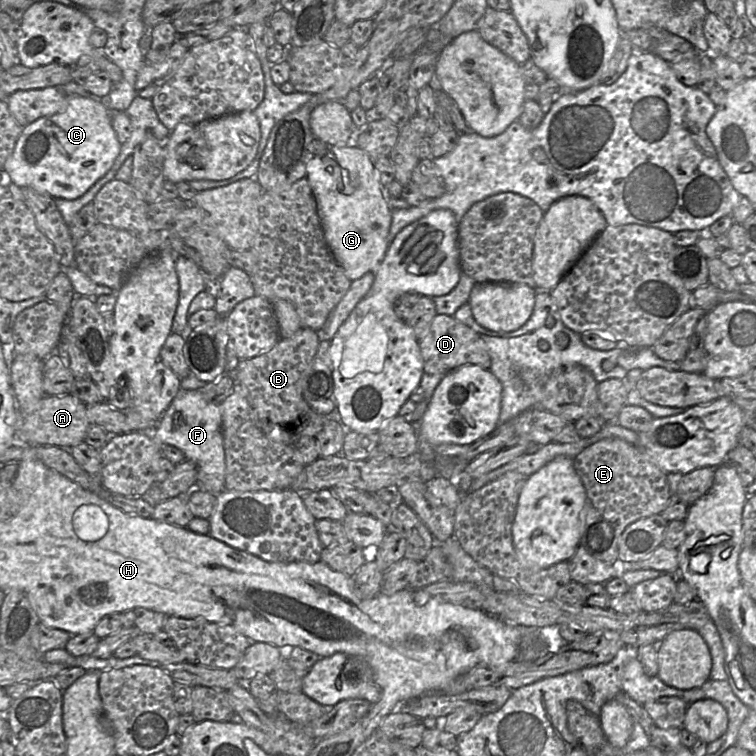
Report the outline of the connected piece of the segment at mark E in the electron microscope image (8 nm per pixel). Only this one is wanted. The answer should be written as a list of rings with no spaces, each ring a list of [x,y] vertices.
[[[607,438],[582,450],[573,460],[586,490],[583,533],[579,545],[591,556],[609,564],[618,557],[618,542],[625,528],[653,514],[660,514],[671,498],[667,474],[653,464],[638,445]]]

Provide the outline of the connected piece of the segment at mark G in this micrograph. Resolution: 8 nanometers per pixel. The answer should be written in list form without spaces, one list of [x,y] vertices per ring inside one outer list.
[[[355,140],[347,143],[346,146],[332,145],[322,153],[313,156],[307,163],[306,178],[316,200],[327,246],[346,277],[353,281],[369,271],[375,275],[389,247],[392,208],[384,199],[374,161],[365,151],[355,146]]]

